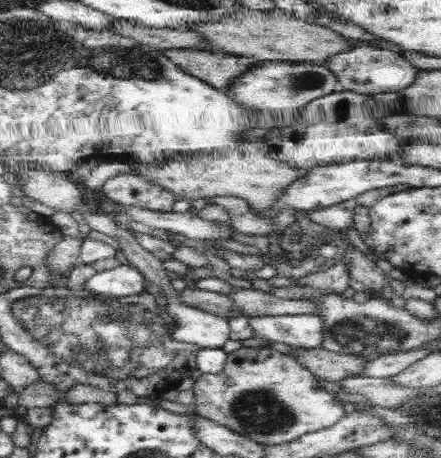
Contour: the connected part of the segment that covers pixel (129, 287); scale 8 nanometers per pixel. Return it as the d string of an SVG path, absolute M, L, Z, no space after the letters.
M119 265L108 271L95 273L79 287L80 293L93 291L103 297L123 298L145 291L145 278L135 267Z

